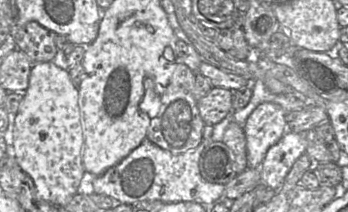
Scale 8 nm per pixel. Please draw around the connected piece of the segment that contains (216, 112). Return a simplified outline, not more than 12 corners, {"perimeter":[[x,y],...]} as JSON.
{"perimeter":[[212,87],[197,100],[205,124],[232,114],[232,91]]}

